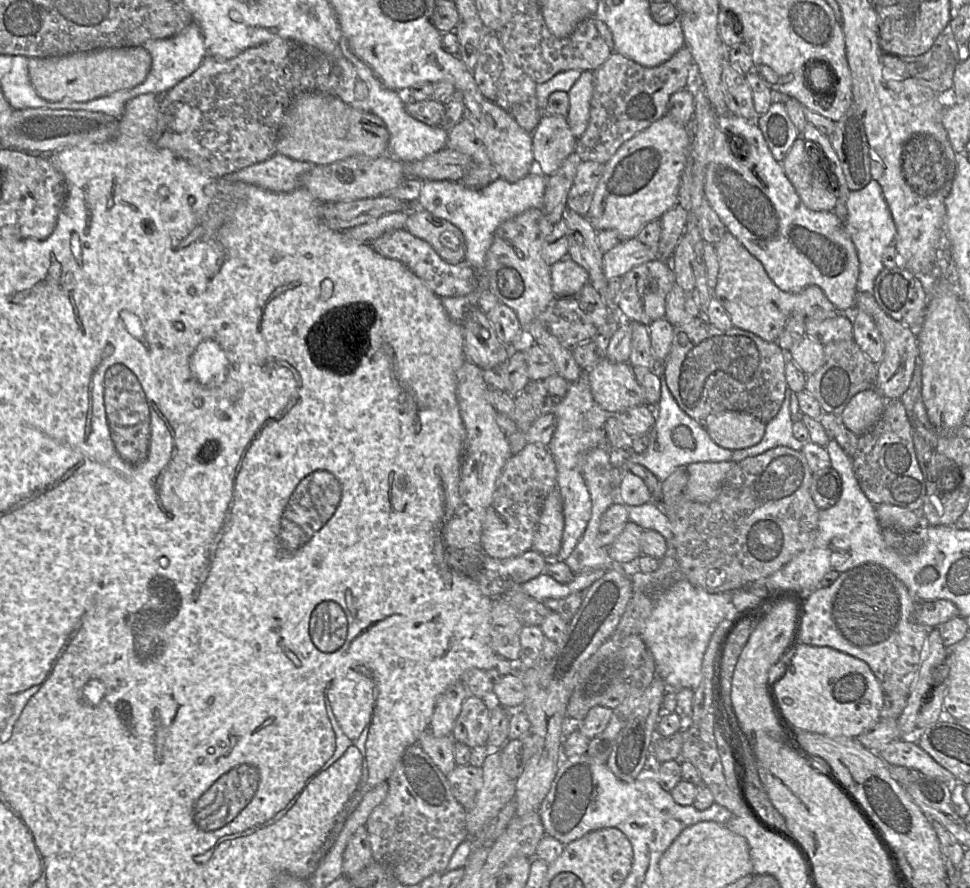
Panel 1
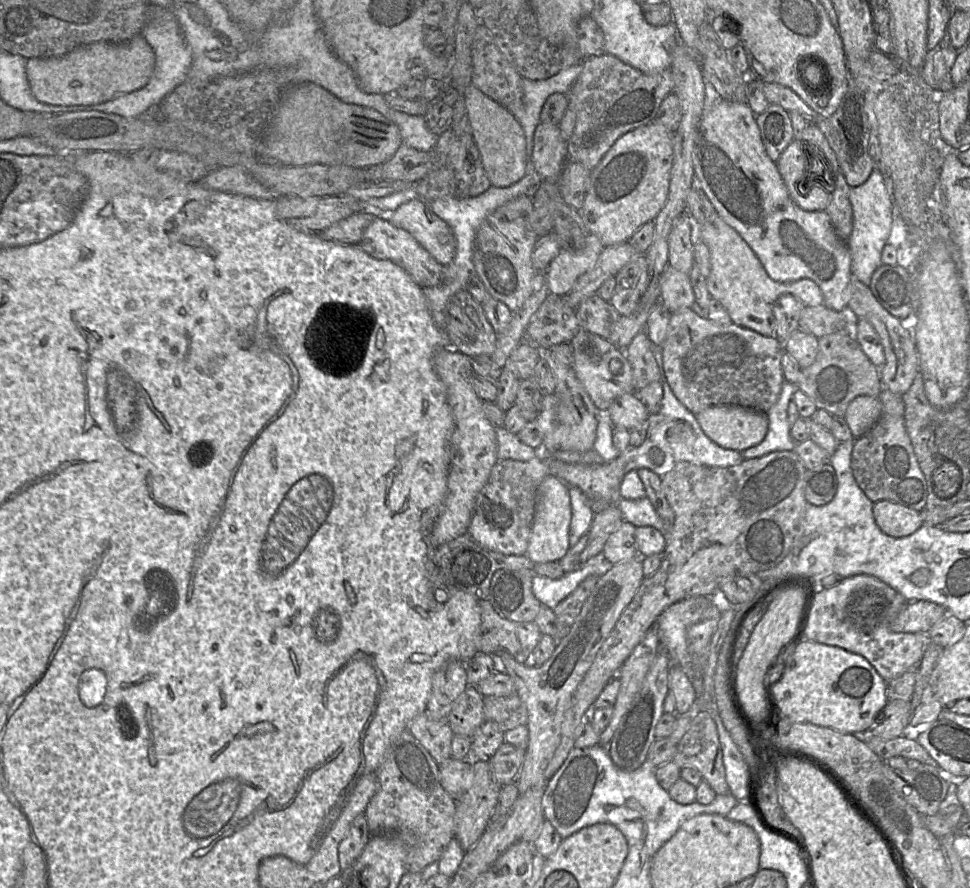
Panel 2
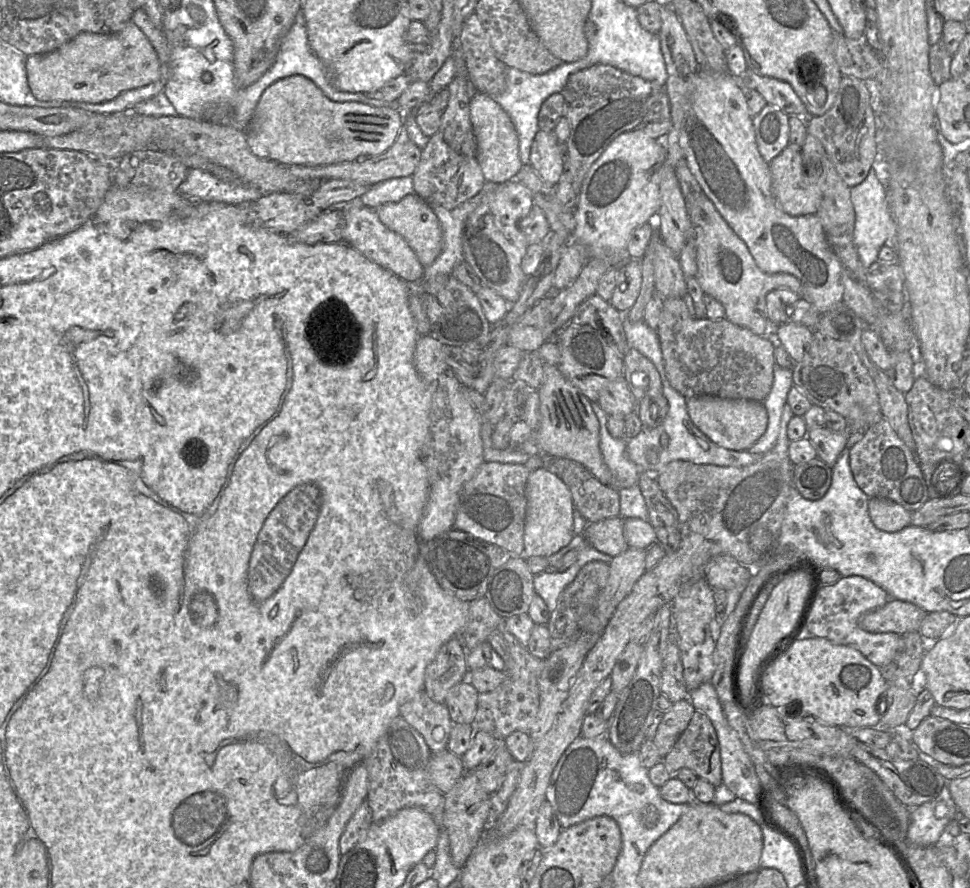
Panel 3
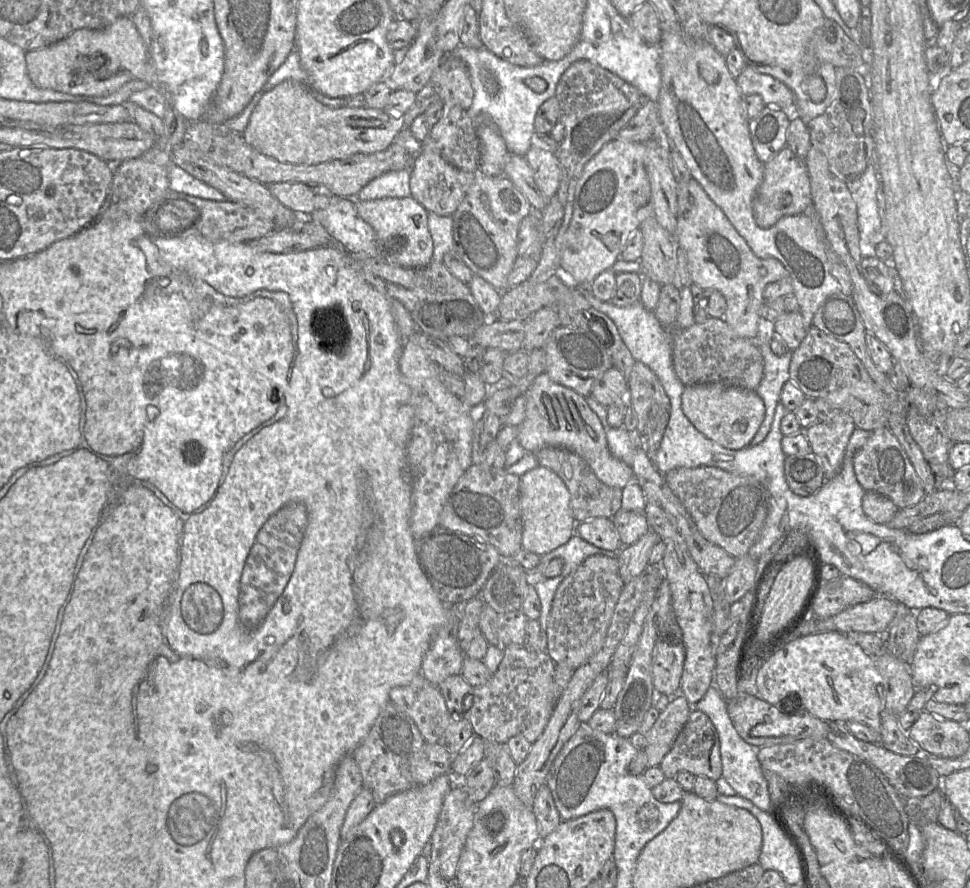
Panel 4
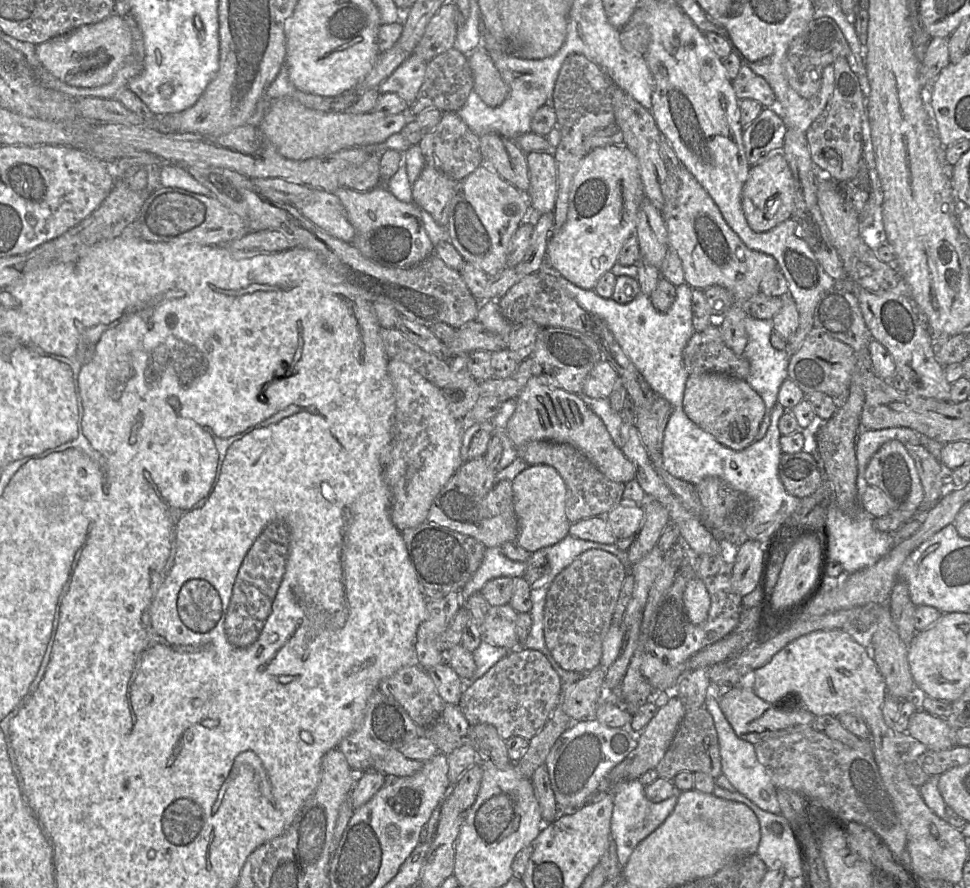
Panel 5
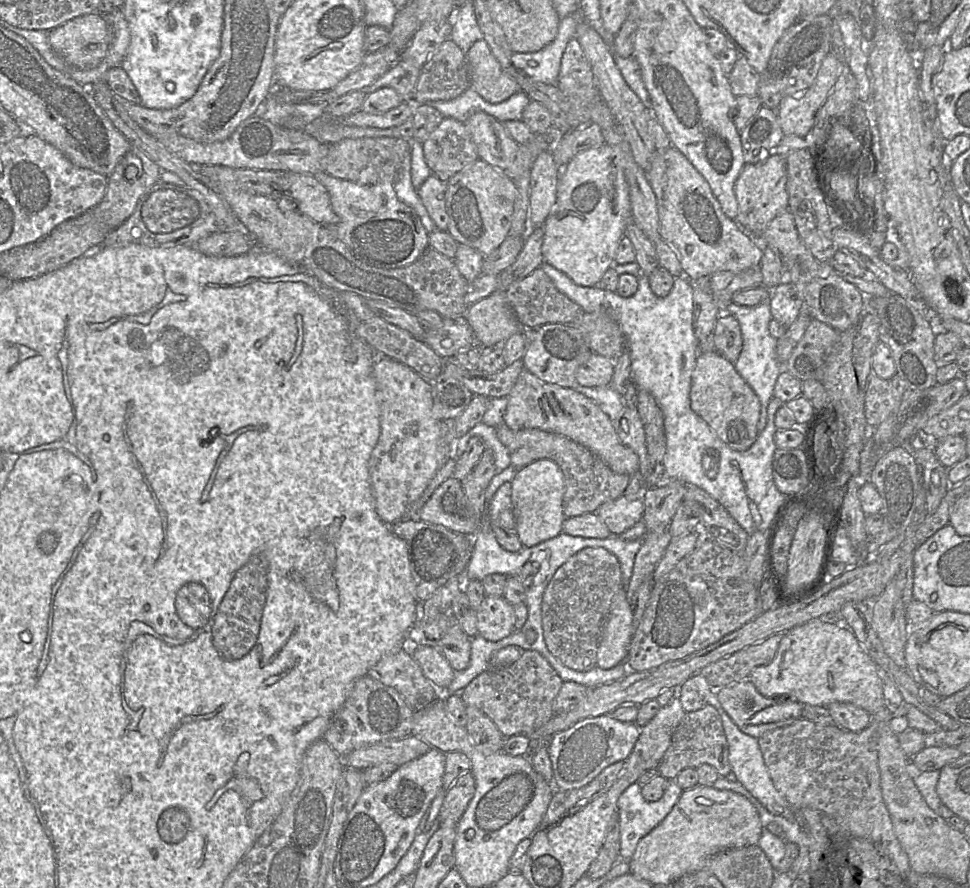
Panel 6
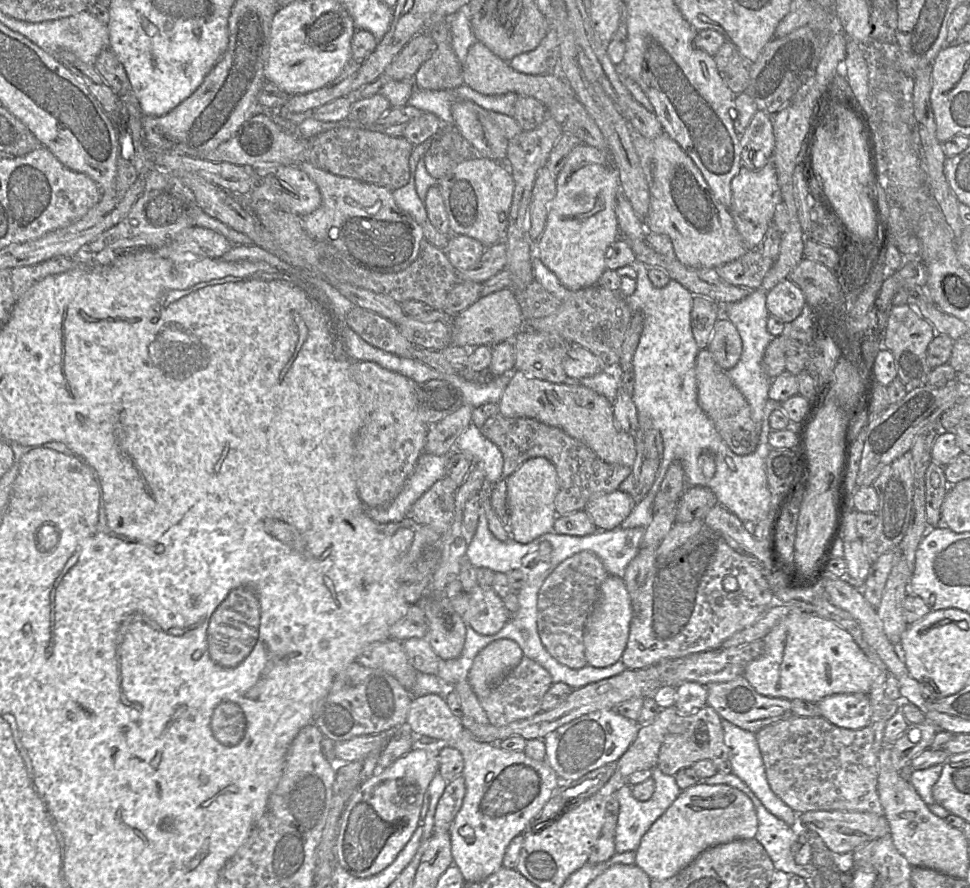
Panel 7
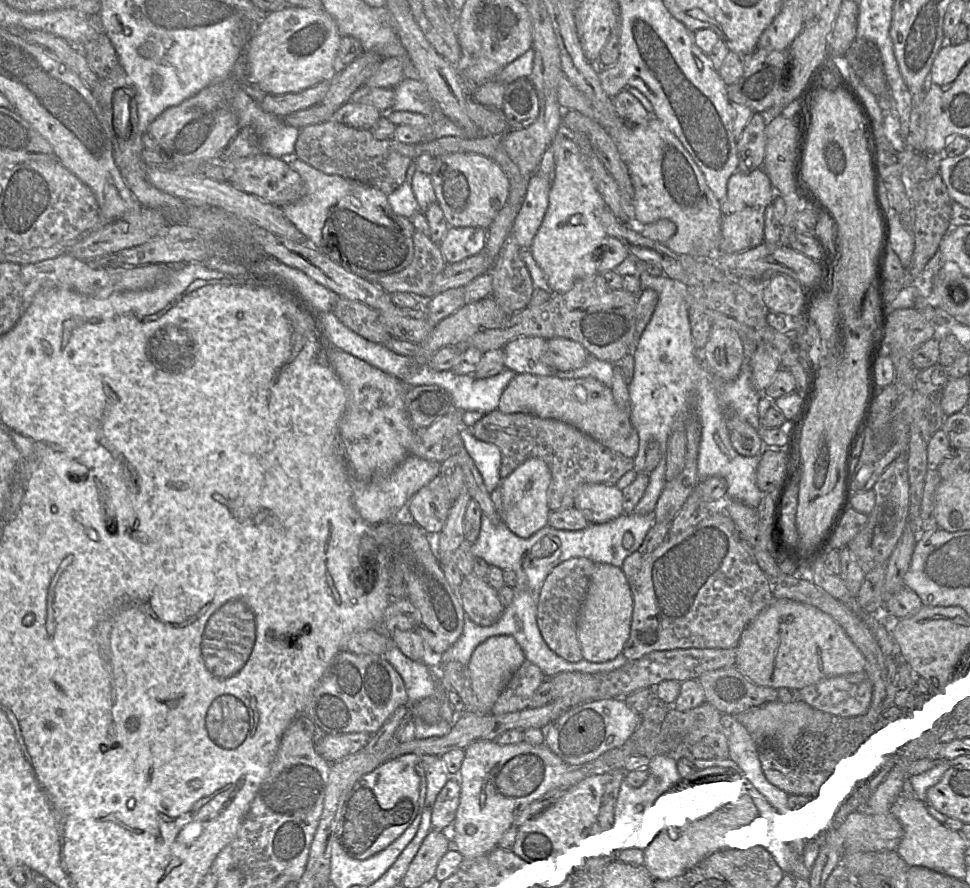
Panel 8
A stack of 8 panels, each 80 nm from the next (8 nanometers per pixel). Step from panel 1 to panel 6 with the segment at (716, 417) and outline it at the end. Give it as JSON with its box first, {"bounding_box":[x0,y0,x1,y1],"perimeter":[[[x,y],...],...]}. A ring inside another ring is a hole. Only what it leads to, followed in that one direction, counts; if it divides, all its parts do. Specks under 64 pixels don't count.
{"bounding_box":[690,351,760,451],"perimeter":[[[716,351],[700,353],[696,358],[691,375],[690,406],[720,440],[735,451],[748,450],[758,438],[760,400],[737,373],[734,364]]]}

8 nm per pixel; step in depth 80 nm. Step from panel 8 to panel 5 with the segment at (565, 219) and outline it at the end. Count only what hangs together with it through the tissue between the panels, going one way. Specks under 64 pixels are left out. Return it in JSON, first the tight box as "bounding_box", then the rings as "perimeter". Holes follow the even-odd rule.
{"bounding_box":[545,146,644,289],"perimeter":[[[626,146],[591,150],[573,176],[566,221],[547,241],[545,261],[549,268],[582,289],[594,289],[599,278],[616,264],[625,241],[634,234],[637,211],[644,199],[638,159]]]}

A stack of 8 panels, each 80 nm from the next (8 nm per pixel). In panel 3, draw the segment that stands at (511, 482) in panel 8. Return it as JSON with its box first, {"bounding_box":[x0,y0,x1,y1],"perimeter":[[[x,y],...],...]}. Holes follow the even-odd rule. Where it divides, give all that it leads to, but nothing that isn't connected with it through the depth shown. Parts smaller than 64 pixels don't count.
{"bounding_box":[517,468,574,558],"perimeter":[[[546,468],[533,470],[529,474],[525,493],[527,503],[523,536],[524,551],[522,556],[517,557],[541,556],[546,558],[567,546],[574,536],[572,496],[565,483]]]}

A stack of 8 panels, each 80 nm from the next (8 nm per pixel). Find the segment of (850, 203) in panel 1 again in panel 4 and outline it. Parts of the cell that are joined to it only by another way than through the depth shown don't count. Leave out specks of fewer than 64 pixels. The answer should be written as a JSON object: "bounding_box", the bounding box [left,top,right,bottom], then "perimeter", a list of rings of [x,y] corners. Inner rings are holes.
{"bounding_box":[849,166,882,257],"perimeter":[[[868,166],[862,176],[849,186],[857,207],[859,247],[863,257],[875,256],[871,238],[882,228],[876,192],[881,186],[874,166]]]}

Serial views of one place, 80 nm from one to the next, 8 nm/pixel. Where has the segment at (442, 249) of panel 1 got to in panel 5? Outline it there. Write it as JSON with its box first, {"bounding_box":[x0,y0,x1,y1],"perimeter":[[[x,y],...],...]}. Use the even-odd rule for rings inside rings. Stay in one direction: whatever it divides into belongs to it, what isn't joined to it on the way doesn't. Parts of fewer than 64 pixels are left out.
{"bounding_box":[333,149,434,268],"perimeter":[[[387,149],[380,159],[379,185],[365,192],[340,187],[333,193],[339,198],[354,228],[355,235],[351,244],[367,259],[390,268],[413,267],[434,251],[424,228],[420,208],[414,202],[399,201],[385,187],[385,183],[396,173],[403,158],[404,153]]]}

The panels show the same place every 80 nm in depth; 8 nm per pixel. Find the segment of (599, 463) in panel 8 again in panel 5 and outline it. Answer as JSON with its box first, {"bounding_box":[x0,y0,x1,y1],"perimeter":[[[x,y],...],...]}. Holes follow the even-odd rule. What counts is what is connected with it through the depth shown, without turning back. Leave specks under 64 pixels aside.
{"bounding_box":[517,440,625,523],"perimeter":[[[537,440],[517,448],[518,457],[528,465],[546,464],[557,470],[566,487],[565,512],[570,523],[589,517],[605,517],[622,500],[625,484],[609,480],[573,445],[550,440]]]}

